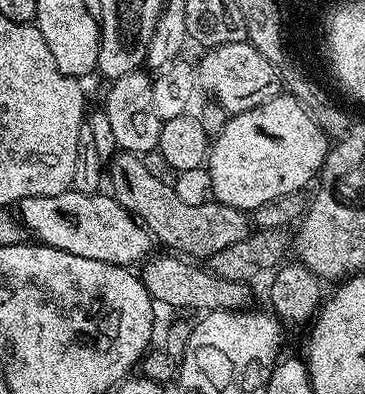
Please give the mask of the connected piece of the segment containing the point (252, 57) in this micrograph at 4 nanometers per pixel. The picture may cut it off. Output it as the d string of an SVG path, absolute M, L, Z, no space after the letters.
M227 44L207 49L195 65L195 74L199 87L209 92L211 99L229 114L245 112L259 104L265 104L270 98L281 95L280 76L277 65L270 63L253 44Z

